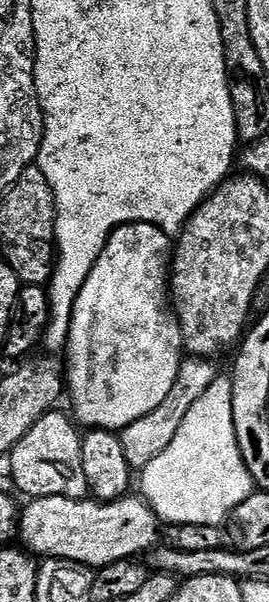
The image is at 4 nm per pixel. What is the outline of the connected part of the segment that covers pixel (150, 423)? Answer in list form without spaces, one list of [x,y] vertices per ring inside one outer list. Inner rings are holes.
[[[188,357],[181,364],[177,374],[177,380],[173,388],[169,391],[169,396],[149,412],[149,416],[141,416],[141,420],[133,420],[121,432],[121,446],[125,448],[125,458],[129,460],[132,471],[142,472],[146,466],[153,464],[169,444],[173,444],[173,436],[177,436],[177,428],[181,428],[181,420],[185,420],[185,415],[189,413],[189,408],[201,400],[201,395],[213,384],[215,378],[220,377],[221,370],[215,367],[216,363],[209,358]]]

